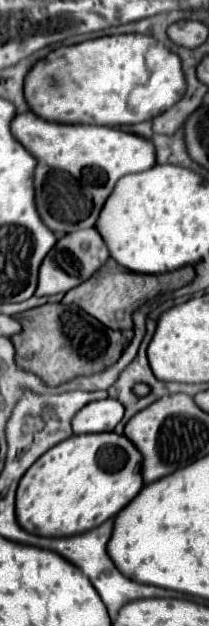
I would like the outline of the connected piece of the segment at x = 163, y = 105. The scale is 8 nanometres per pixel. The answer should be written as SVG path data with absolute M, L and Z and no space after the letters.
M121 34L87 40L73 46L61 46L41 58L25 76L25 102L31 112L43 120L61 124L103 124L121 126L151 120L169 110L185 92L181 60L161 42L141 34Z

